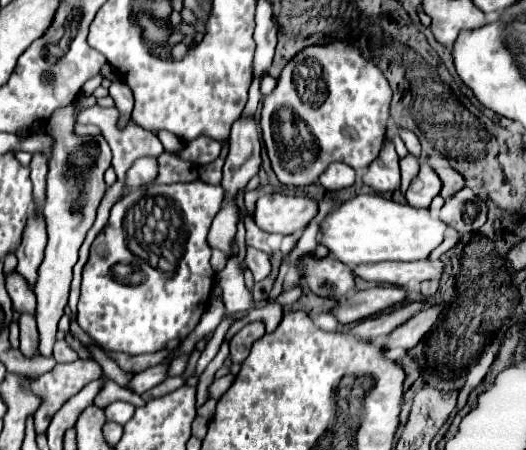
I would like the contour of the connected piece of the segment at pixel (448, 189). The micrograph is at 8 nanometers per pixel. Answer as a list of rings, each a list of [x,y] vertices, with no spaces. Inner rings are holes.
[[[447,168],[447,170],[437,170],[437,174],[439,174],[439,178],[441,178],[441,182],[443,182],[443,190],[441,190],[441,196],[447,200],[447,198],[451,198],[451,194],[457,194],[461,188],[465,188],[465,180],[463,180],[463,176],[457,172],[457,170],[453,170],[453,168]]]

